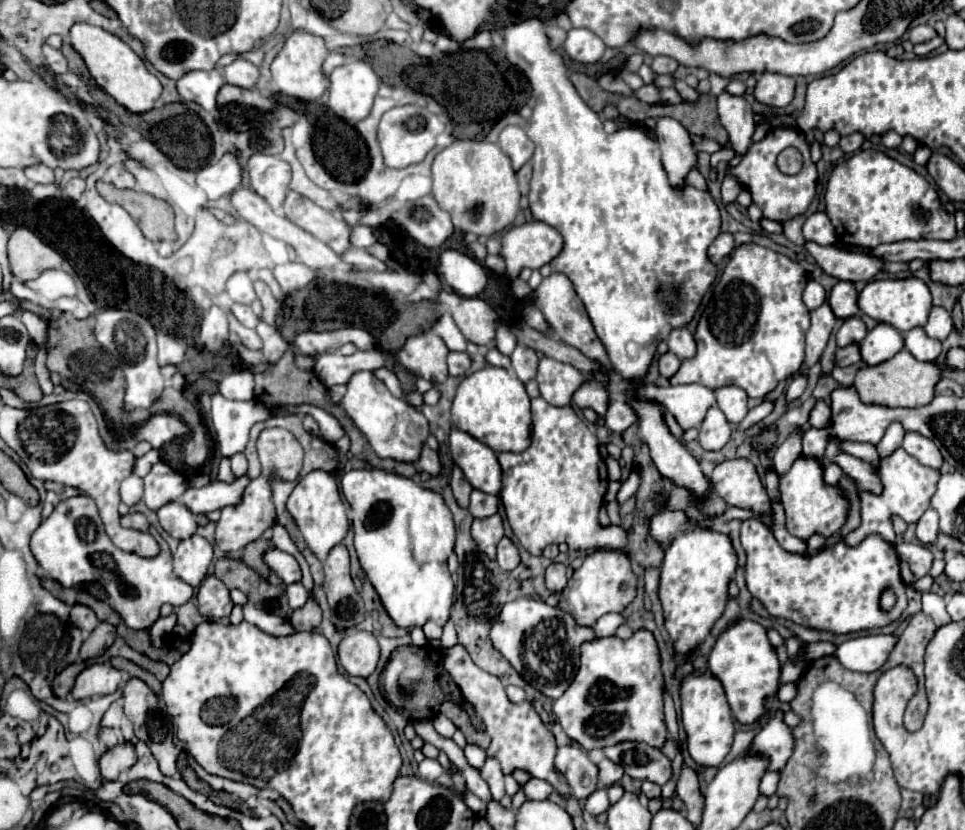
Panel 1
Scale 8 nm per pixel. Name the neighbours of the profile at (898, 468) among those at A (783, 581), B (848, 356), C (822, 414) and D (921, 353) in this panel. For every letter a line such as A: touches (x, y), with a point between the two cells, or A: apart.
A: touches (882, 538)
B: apart
C: apart
D: apart

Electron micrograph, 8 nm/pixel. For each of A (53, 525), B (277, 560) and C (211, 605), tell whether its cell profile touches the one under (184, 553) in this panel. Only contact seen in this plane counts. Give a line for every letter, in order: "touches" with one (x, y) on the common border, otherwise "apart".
A: touches (178, 576)
B: apart
C: touches (202, 581)

